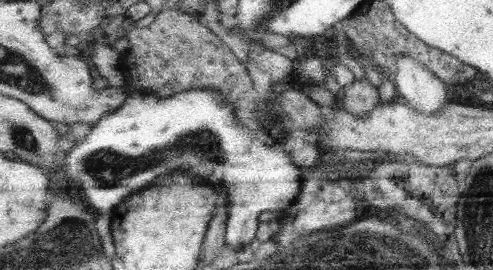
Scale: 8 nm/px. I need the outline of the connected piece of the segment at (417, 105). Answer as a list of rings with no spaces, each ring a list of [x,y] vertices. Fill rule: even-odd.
[[[398,58],[394,86],[398,97],[419,113],[439,113],[448,104],[445,83],[412,58]]]

